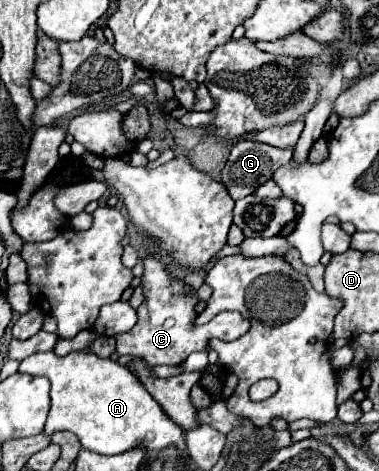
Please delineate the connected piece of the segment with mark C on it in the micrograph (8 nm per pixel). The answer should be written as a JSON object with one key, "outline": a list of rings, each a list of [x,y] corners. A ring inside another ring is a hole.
{"outline":[[[146,255],[142,259],[144,263],[144,275],[142,275],[142,291],[144,291],[144,301],[138,307],[138,323],[116,337],[116,351],[120,355],[134,355],[144,359],[148,365],[180,365],[186,361],[186,357],[194,351],[204,351],[208,347],[208,341],[218,337],[224,341],[236,339],[232,333],[242,337],[250,329],[250,321],[244,319],[236,311],[222,311],[216,315],[216,321],[210,321],[208,325],[196,327],[196,303],[198,295],[196,291],[184,283],[178,281],[168,271],[168,265],[158,257],[158,255]]]}

